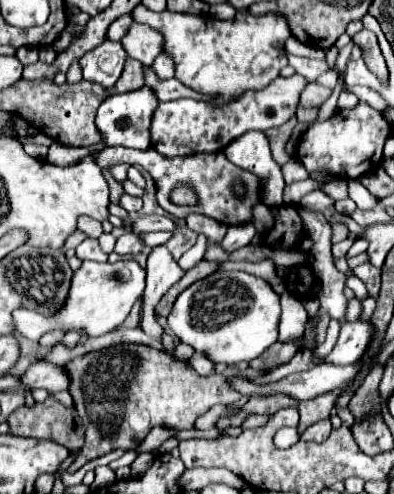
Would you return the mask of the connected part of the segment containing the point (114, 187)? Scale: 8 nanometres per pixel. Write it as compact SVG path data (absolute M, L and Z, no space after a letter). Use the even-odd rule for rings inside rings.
M109 171L105 173L105 179L107 185L109 185L109 199L111 199L111 203L119 203L119 197L123 195L123 187L121 187L121 183L115 181L113 175L111 175Z

